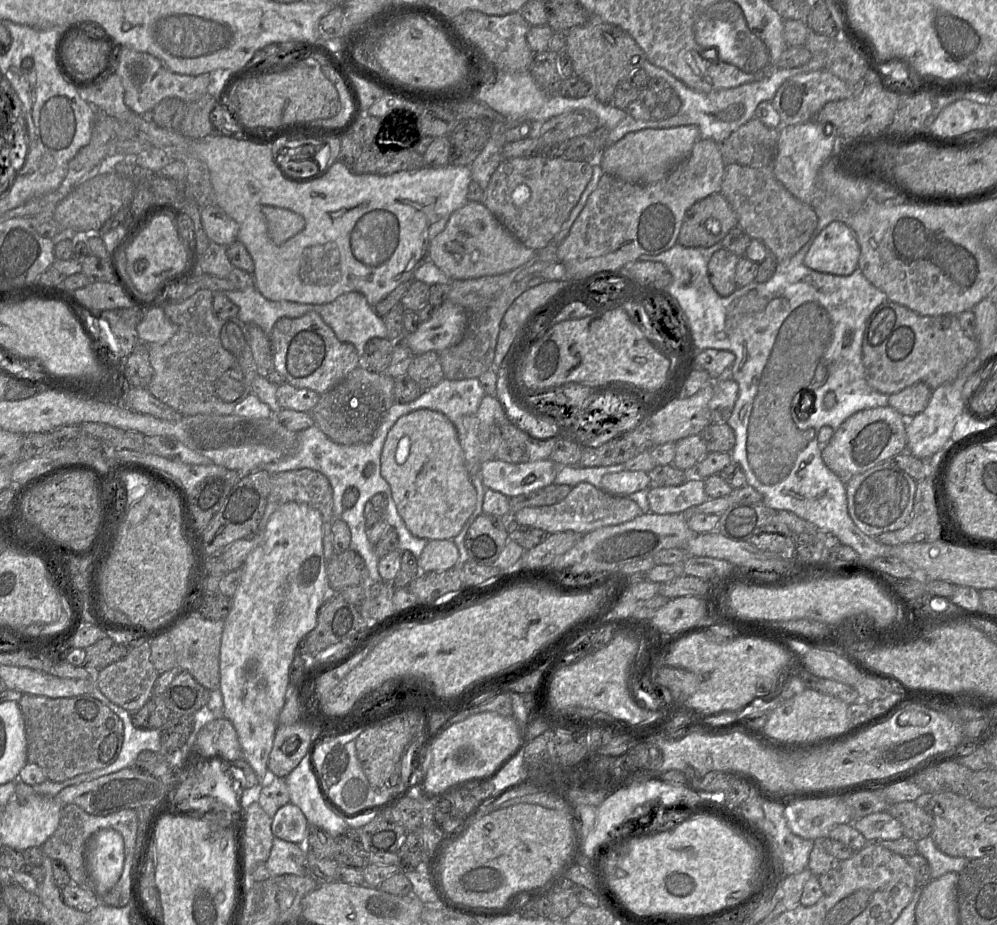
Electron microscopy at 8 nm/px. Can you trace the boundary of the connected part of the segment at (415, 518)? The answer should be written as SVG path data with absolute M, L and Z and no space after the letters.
M419 409L401 416L388 431L381 452L381 476L389 484L398 513L408 530L426 540L453 539L473 513L476 491L465 465L455 425L440 412Z

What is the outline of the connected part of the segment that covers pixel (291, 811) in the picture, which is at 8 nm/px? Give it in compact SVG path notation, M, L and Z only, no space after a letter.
M288 803L277 810L272 818L271 831L274 837L299 844L307 838L308 821L299 807Z

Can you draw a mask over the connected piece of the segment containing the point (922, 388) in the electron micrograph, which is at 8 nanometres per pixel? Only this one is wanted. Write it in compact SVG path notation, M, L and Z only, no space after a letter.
M917 383L890 395L888 406L906 419L921 413L927 406L932 390L924 383Z

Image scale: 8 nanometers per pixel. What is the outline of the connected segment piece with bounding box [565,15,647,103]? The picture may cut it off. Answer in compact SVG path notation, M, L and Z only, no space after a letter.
M591 15L583 25L575 26L567 31L565 49L571 57L574 75L587 82L591 87L591 94L603 103L612 103L617 85L623 79L627 79L635 70L641 69L643 63L647 60L642 48L626 31L595 15Z

